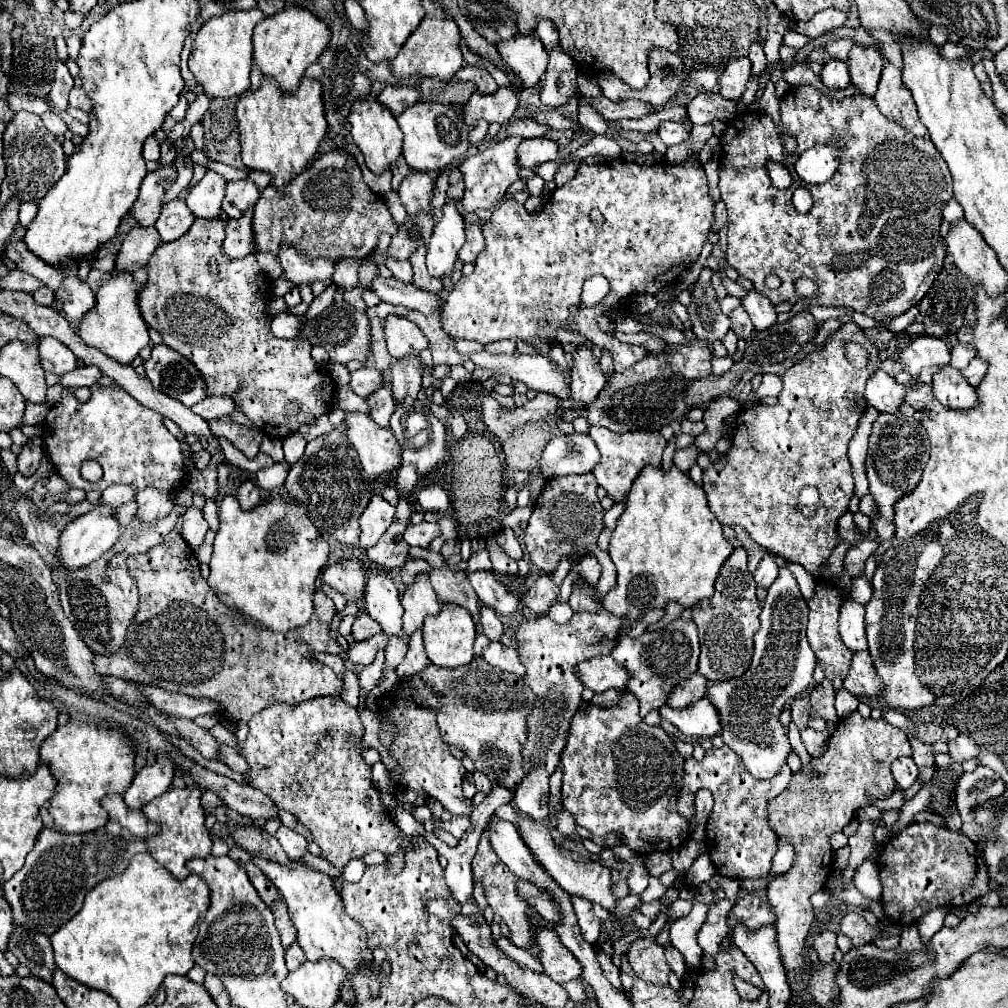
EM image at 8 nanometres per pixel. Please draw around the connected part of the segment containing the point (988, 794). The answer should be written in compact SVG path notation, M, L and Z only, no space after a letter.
M977 767L973 773L963 773L955 789L955 801L963 819L961 833L969 835L969 839L973 841L979 841L979 829L973 823L971 811L979 803L1003 795L1003 791L1005 791L1005 781L989 767Z

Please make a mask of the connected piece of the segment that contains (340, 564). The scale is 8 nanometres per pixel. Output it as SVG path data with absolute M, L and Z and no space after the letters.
M341 559L325 567L323 581L341 591L347 601L359 601L359 595L363 595L365 587L363 565L359 565L357 559L349 559L349 565L345 563L345 559Z

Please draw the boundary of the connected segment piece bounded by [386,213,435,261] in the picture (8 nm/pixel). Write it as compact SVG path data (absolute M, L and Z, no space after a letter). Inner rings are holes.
M407 215L407 221L399 227L397 235L393 235L386 256L397 261L409 259L409 255L421 247L427 245L433 235L433 215Z

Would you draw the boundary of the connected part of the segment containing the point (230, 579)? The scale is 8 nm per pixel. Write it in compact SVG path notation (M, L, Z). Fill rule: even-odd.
M225 495L219 505L221 527L213 541L213 557L209 561L209 579L207 583L215 591L221 603L231 611L253 619L257 625L263 625L277 633L289 633L309 623L313 615L313 593L315 579L319 571L327 565L329 543L321 537L319 529L313 525L303 507L287 503L281 495L273 495L271 501L261 503L251 511L241 511L239 501L233 495Z

